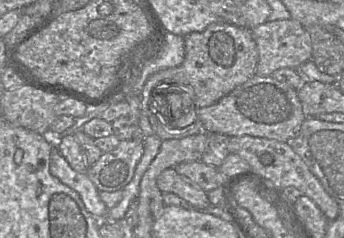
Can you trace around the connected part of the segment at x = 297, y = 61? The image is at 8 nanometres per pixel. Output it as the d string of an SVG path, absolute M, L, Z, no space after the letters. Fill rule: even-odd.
M292 18L265 22L251 33L258 49L257 76L270 76L282 68L296 69L312 58L309 34Z

